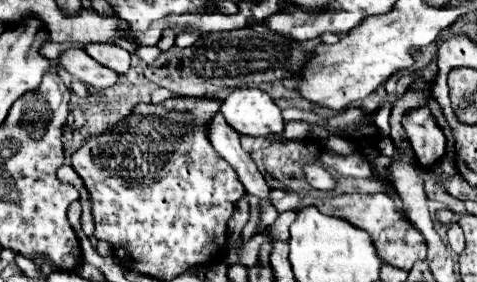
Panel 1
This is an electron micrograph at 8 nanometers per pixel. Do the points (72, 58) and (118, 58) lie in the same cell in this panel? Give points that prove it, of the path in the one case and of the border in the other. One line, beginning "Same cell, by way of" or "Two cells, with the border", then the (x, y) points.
Two cells, with the border (84, 49), (89, 54), (89, 57), (92, 57), (101, 65), (104, 65), (109, 69), (113, 69), (113, 71), (116, 71), (118, 74), (120, 74)

